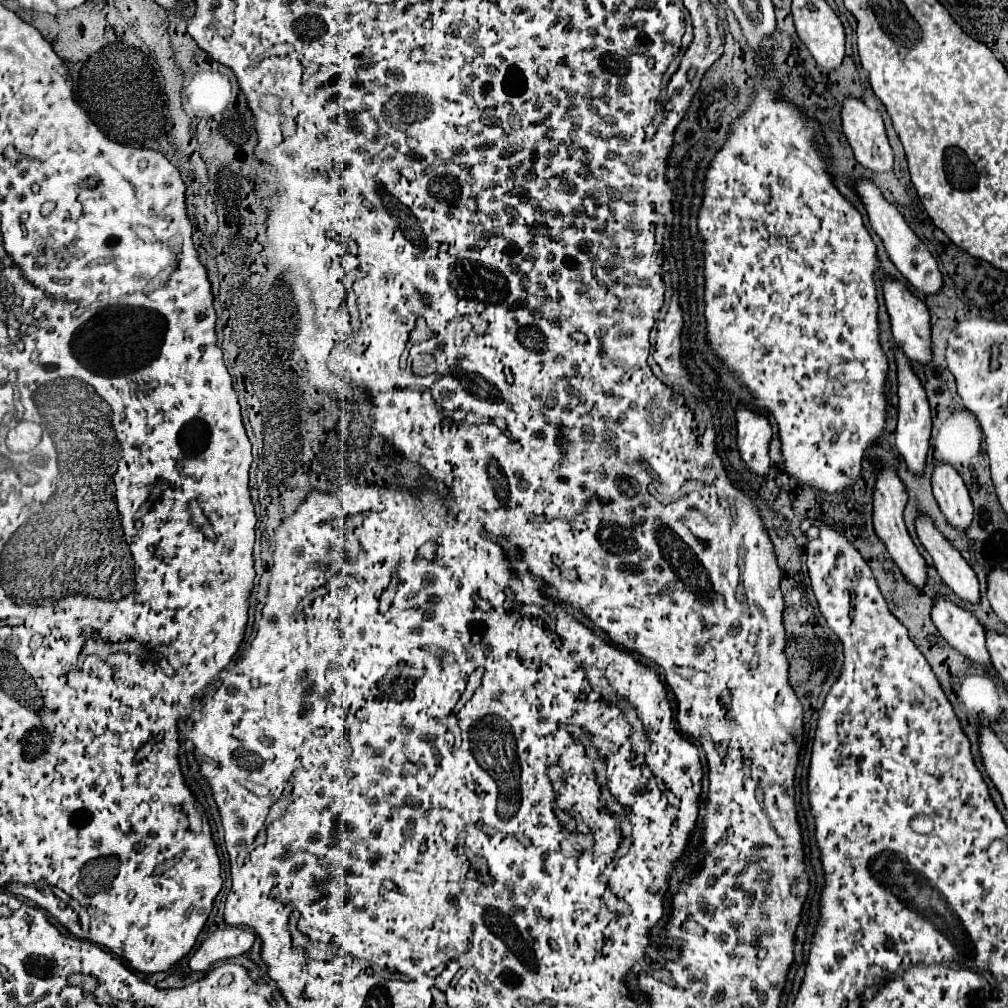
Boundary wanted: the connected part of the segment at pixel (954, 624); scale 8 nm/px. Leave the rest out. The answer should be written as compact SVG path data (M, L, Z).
M937 594L931 606L931 620L937 626L939 634L961 654L969 656L981 666L991 664L987 648L985 648L985 634L979 620L969 612L959 608L947 596Z

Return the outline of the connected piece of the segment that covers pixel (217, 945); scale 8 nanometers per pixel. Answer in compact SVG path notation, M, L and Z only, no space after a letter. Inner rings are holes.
M243 928L217 930L191 956L189 968L193 972L209 972L215 964L245 954L253 946L253 940L255 936Z

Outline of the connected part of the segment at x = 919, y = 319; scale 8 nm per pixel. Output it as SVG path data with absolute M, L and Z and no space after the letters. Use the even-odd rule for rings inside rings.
M885 278L883 282L883 298L887 306L887 314L891 318L891 328L895 342L903 348L903 352L913 362L927 364L931 360L931 328L929 328L929 310L923 300L913 296L907 286L897 282L895 278Z

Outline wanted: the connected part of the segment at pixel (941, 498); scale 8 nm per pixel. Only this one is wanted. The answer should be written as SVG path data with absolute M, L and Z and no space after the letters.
M937 462L931 474L931 484L935 500L949 524L957 530L965 530L973 518L973 504L959 472L947 462Z

